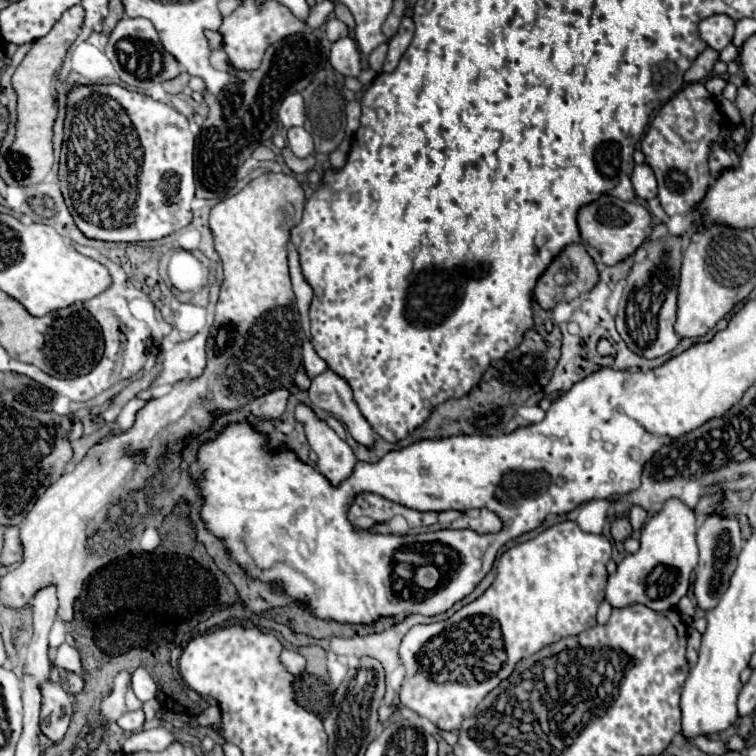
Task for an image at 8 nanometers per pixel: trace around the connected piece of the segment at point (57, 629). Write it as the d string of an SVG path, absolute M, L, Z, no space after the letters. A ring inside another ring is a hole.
M57 619L49 634L49 648L55 650L65 642L65 624Z

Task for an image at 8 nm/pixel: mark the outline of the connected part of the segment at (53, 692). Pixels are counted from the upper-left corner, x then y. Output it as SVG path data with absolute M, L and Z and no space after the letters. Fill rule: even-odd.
M47 682L41 688L43 692L43 708L41 708L41 732L49 736L53 742L59 742L71 722L71 696L63 692L57 684Z

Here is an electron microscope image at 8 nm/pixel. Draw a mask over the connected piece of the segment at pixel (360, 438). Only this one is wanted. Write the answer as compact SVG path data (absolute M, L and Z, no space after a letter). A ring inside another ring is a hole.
M333 370L315 376L309 388L309 398L313 406L319 406L333 414L335 418L339 418L359 444L365 446L373 444L375 434L369 422L363 418L361 410L357 408L353 400L353 390L343 376L335 374Z

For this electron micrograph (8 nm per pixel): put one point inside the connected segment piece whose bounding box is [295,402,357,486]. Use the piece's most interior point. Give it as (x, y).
(336, 460)

